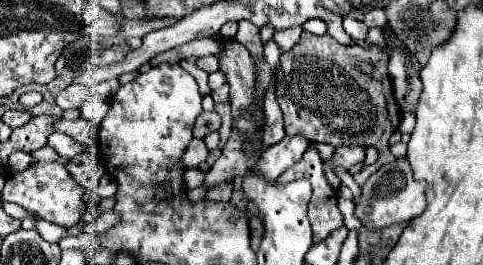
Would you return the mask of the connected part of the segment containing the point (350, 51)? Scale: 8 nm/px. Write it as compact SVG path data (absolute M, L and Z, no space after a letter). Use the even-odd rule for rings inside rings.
M302 32L300 42L294 50L280 56L280 70L276 74L276 96L278 104L284 112L284 128L288 136L300 134L310 142L326 142L332 146L376 146L378 160L372 166L366 166L366 176L376 172L380 166L394 162L396 158L390 152L388 138L400 124L400 108L398 108L398 122L396 122L396 98L392 90L392 82L388 76L388 62L382 58L382 50L372 48L364 50L362 46L342 46L330 34L316 36L310 32ZM360 62L370 62L374 68L370 74L360 70Z

